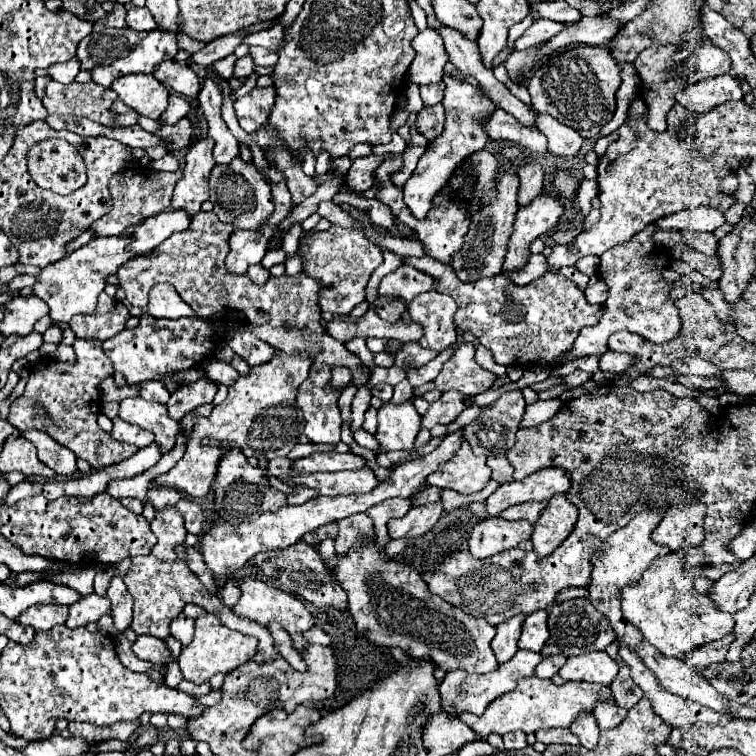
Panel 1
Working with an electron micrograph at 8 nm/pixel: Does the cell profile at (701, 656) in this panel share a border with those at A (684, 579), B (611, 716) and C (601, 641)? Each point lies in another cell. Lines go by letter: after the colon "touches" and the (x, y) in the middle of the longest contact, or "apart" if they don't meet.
A: touches (710, 642)
B: apart
C: apart

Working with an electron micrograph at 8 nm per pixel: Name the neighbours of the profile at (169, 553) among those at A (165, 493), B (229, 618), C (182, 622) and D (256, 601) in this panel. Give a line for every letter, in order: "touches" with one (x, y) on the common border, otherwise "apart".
A: touches (165, 506)
B: touches (162, 558)
C: apart
D: apart

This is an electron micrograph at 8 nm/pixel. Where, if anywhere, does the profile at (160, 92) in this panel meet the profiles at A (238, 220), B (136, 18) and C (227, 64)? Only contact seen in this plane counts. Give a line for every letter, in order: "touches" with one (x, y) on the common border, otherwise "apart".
A: apart
B: apart
C: apart

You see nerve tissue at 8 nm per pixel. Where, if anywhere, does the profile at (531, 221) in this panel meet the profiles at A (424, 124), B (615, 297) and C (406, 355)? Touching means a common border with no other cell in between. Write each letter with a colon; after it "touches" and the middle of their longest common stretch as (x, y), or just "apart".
A: apart
B: apart
C: apart

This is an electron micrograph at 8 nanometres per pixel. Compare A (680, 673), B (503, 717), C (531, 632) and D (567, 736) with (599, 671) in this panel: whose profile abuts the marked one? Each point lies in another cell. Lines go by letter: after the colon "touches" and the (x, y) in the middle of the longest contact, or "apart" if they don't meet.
A: apart
B: touches (588, 682)
C: apart
D: apart

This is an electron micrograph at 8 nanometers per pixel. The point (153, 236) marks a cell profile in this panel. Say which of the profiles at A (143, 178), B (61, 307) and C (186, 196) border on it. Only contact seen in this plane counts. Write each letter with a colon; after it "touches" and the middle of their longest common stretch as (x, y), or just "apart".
A: touches (150, 216)
B: touches (129, 245)
C: touches (182, 209)

